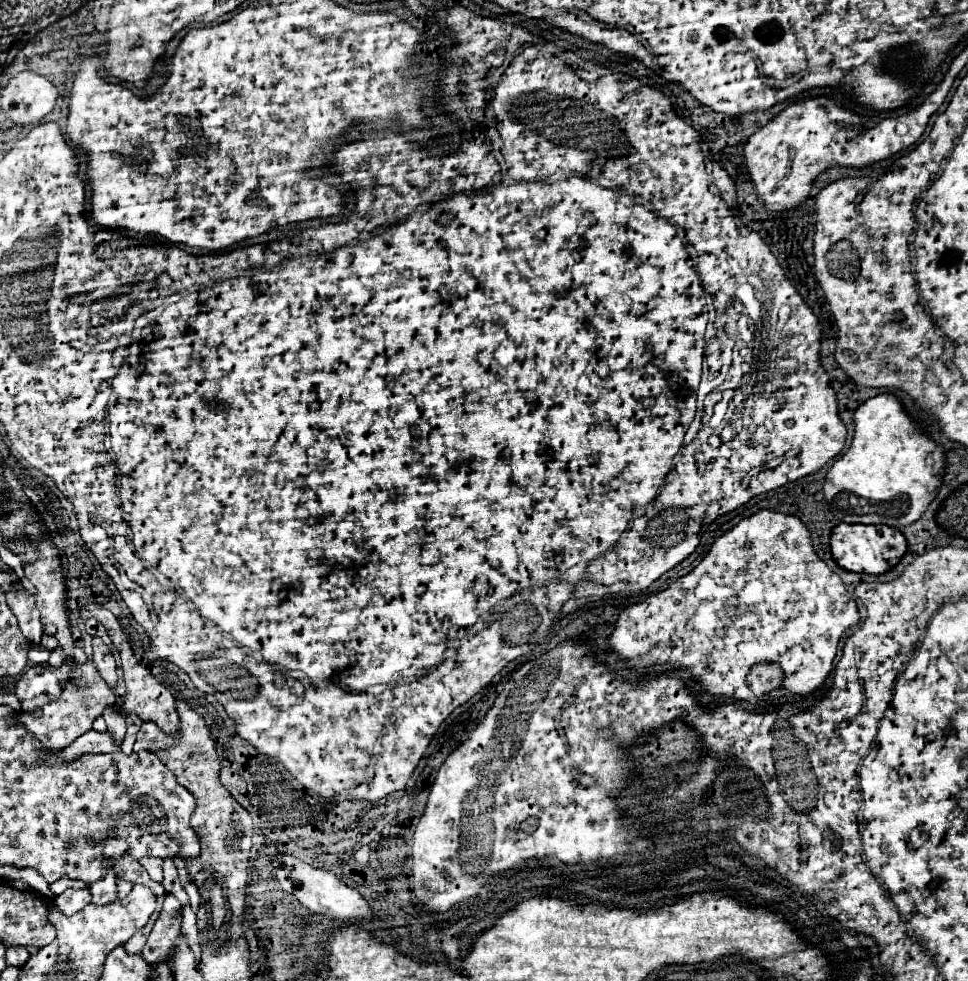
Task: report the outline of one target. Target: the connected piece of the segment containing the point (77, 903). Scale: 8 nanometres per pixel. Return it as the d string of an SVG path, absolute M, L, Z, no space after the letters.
M67 889L63 891L57 899L55 899L55 905L65 913L65 915L73 915L77 911L81 911L87 903L91 903L91 897L89 897L89 889Z

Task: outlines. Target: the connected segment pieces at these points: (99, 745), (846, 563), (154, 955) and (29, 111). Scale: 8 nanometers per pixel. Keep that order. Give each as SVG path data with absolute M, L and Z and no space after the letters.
M91 729L85 735L77 737L69 747L65 747L61 757L65 761L71 761L73 757L79 757L83 753L113 753L113 751L121 751L119 741L109 731Z
M839 523L831 533L831 553L839 567L855 573L871 573L879 575L889 571L893 565L899 563L907 549L905 537L899 529L885 527L885 525L847 525Z
M167 893L165 898L160 915L141 951L147 963L159 963L163 957L167 957L169 949L177 942L181 931L182 917L175 917L175 913L182 906L170 893Z
M19 73L1 95L1 111L17 125L39 123L55 105L57 87L37 73Z

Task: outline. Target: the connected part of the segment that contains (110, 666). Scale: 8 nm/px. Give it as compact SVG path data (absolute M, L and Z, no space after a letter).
M93 637L93 659L91 661L95 663L103 681L113 691L117 687L117 665L115 665L115 659L113 659L109 647L103 643L101 637Z

